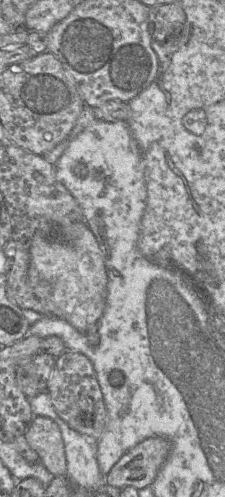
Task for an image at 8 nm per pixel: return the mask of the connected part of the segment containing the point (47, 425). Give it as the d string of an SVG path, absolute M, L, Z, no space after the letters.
M33 416L24 437L37 452L45 468L54 476L67 474L64 443L58 425L50 418Z

